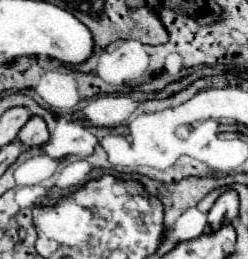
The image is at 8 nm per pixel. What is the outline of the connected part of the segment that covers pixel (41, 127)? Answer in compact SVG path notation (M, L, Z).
M38 116L30 118L28 124L18 132L18 140L22 142L24 148L36 148L36 146L42 146L42 144L46 144L48 136L50 136L50 134L48 134L48 128L46 128L44 120L38 118Z

